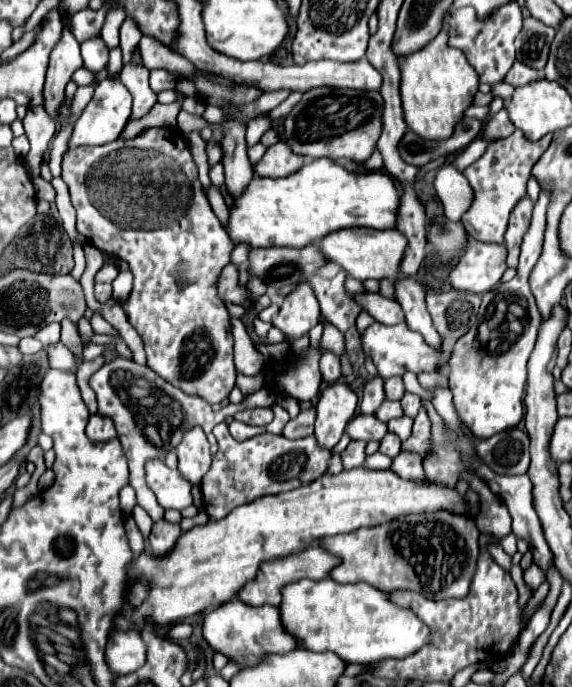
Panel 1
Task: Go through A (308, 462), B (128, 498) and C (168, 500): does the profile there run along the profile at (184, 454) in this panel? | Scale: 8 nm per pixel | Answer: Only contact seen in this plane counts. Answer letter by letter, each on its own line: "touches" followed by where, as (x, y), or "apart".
A: touches (208, 470)
B: apart
C: touches (184, 477)

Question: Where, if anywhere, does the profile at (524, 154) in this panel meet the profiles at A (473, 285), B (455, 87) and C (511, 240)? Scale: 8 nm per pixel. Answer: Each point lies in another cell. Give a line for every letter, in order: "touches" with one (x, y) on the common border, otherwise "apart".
A: touches (487, 242)
B: apart
C: touches (509, 218)

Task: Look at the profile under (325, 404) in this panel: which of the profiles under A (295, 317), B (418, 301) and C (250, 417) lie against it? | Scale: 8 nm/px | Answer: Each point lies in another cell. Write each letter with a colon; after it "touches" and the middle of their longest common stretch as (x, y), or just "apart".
A: apart
B: apart
C: apart

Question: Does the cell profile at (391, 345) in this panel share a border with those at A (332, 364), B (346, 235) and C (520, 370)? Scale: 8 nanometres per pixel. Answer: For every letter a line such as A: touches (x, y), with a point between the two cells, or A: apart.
A: apart
B: apart
C: touches (449, 358)

